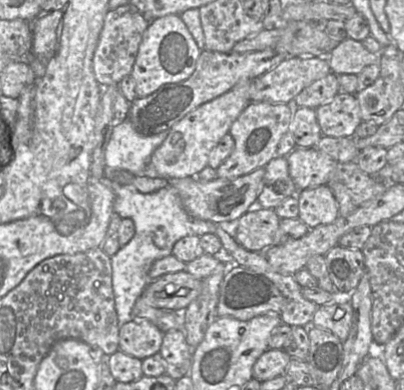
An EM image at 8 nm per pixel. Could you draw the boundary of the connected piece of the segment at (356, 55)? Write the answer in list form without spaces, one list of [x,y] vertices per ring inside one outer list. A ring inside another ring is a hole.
[[[346,38],[331,51],[327,60],[336,75],[358,75],[365,67],[379,64],[379,56],[368,51],[361,41]]]

